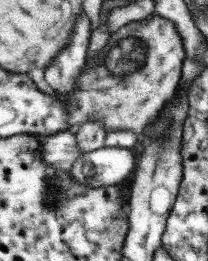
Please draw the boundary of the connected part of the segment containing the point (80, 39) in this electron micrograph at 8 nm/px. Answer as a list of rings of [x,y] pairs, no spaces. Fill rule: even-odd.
[[[82,17],[77,27],[72,29],[68,46],[44,69],[43,80],[59,97],[69,96],[76,88],[77,76],[81,75],[87,64],[85,58],[89,38],[89,21],[87,17]]]

